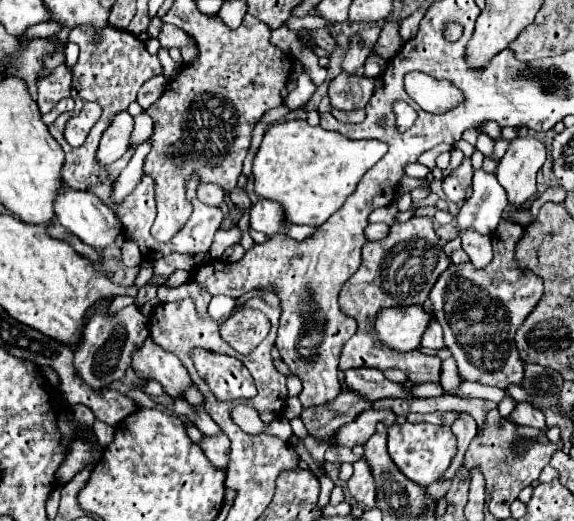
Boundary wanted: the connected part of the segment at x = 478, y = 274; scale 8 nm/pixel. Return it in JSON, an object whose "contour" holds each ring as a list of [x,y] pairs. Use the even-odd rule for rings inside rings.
{"contour":[[[501,220],[492,236],[492,246],[495,256],[489,266],[477,270],[471,262],[463,264],[451,264],[435,282],[429,298],[433,302],[433,314],[437,322],[443,328],[445,344],[451,350],[459,374],[463,380],[479,382],[487,386],[497,386],[501,390],[507,390],[511,384],[521,384],[525,362],[517,354],[515,346],[515,332],[521,326],[521,322],[531,314],[531,310],[537,306],[543,294],[543,282],[533,272],[521,268],[515,260],[515,246],[523,238],[523,228],[507,220]]]}

